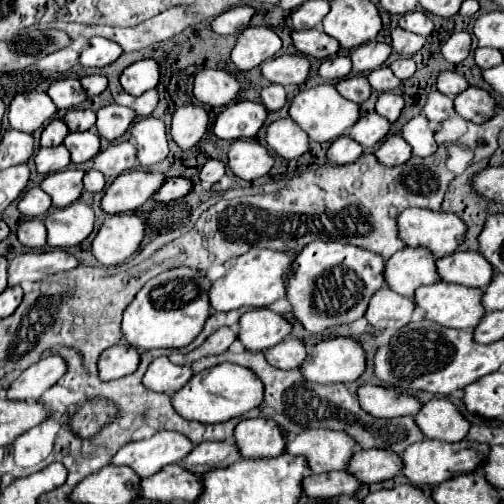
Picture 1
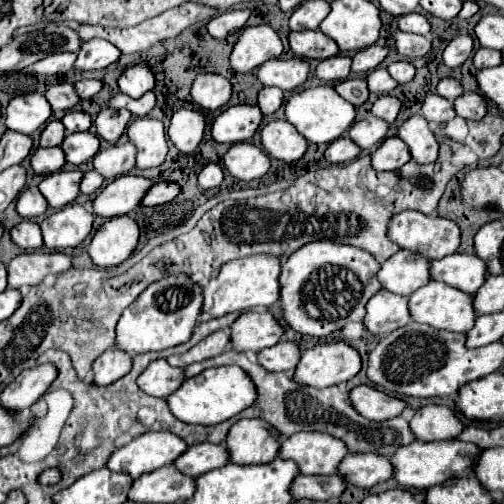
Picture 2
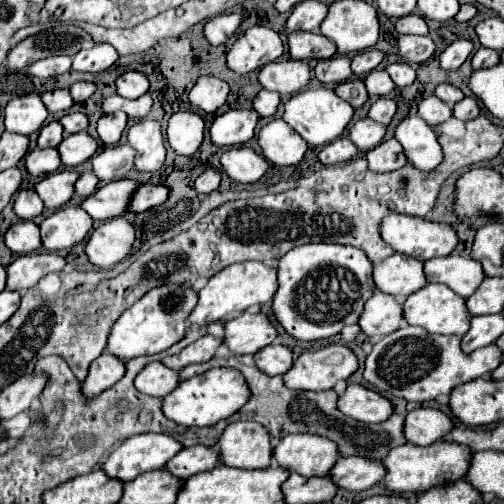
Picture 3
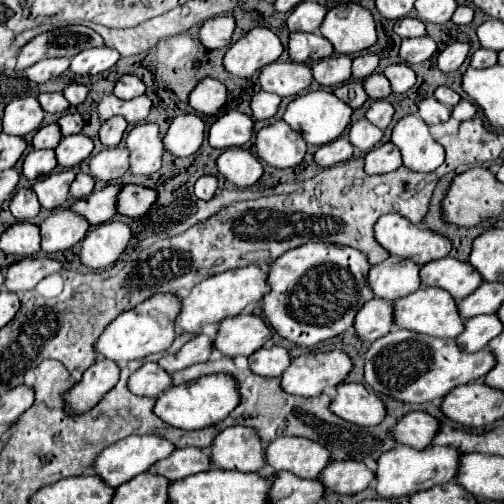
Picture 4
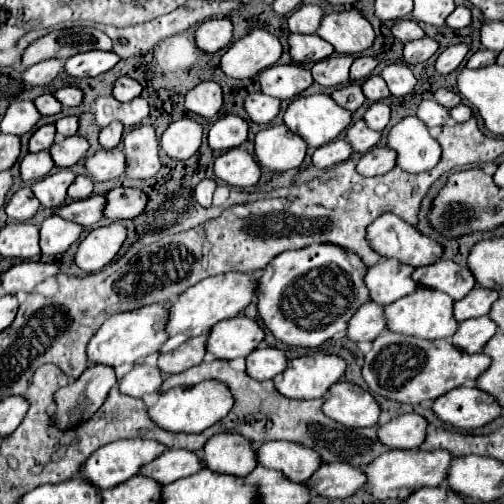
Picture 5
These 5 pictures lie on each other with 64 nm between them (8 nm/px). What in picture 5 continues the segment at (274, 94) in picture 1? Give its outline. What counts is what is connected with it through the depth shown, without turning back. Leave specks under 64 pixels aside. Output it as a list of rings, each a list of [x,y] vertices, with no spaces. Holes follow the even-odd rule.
[[[252,92],[244,98],[244,110],[254,124],[268,124],[280,112],[280,100],[264,96],[262,92]]]

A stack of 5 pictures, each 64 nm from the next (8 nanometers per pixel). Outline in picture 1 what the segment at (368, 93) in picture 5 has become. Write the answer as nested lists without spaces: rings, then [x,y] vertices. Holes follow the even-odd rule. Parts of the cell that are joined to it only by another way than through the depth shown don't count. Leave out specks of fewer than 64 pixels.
[[[388,66],[372,70],[368,74],[368,80],[370,80],[370,86],[378,92],[390,92],[390,90],[400,86],[400,80],[396,80],[396,76],[392,74],[392,70]]]

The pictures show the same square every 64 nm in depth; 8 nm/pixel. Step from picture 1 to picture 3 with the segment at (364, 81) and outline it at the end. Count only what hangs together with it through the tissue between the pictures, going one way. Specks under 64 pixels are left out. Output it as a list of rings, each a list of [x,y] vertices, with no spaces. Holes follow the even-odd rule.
[[[362,78],[346,80],[346,82],[342,82],[340,86],[336,86],[334,92],[336,92],[342,100],[346,100],[352,108],[360,108],[360,106],[368,100],[368,92],[366,92],[366,86],[364,86]]]

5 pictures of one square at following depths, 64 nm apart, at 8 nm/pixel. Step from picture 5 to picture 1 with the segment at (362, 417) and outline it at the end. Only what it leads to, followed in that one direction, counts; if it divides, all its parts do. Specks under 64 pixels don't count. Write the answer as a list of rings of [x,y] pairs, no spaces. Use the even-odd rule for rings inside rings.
[[[360,386],[356,398],[362,410],[374,418],[396,418],[406,414],[416,414],[420,402],[408,394],[398,394],[384,386]]]

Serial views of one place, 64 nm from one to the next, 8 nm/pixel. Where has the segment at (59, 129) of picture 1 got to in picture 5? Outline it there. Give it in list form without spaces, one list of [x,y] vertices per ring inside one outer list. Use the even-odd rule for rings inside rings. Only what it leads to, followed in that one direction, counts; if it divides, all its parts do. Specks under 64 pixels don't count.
[[[46,124],[46,126],[40,126],[32,136],[30,136],[30,142],[28,142],[28,152],[40,152],[40,150],[48,150],[54,142],[54,136],[56,136],[56,128],[54,124]]]

